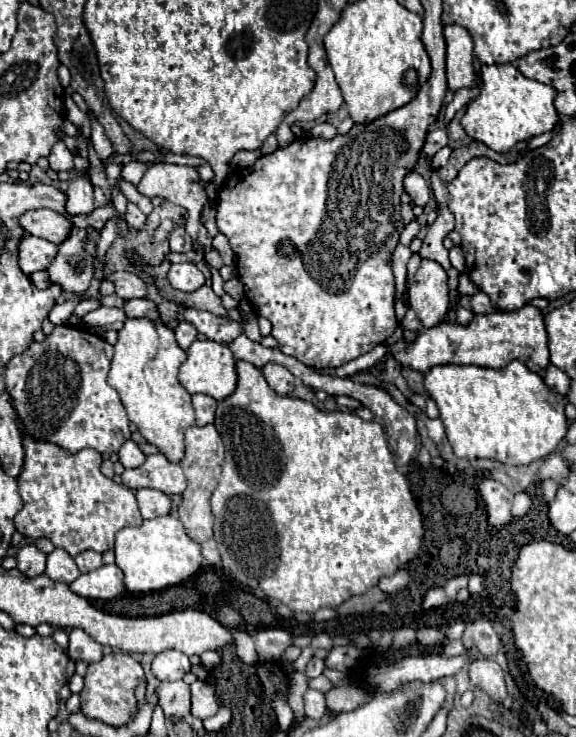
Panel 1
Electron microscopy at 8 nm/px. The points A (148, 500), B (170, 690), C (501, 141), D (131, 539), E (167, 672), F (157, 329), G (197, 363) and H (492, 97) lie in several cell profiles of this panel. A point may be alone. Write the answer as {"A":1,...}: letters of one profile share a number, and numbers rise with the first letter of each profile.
{"A":1,"B":2,"C":3,"D":4,"E":5,"F":6,"G":7,"H":3}

